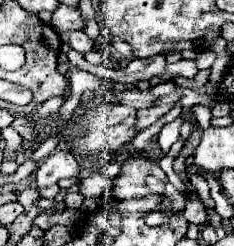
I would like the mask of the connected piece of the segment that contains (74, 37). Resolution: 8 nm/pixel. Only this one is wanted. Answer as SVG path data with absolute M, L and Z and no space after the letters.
M63 32L63 34L59 34L59 36L61 36L63 42L71 44L71 48L77 50L77 52L81 52L81 54L93 50L93 42L87 38L85 32Z

